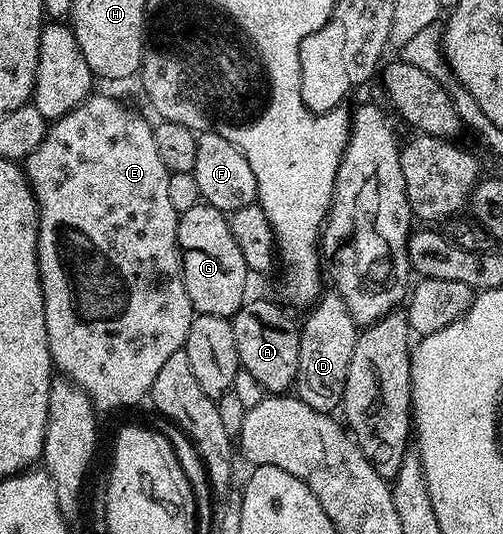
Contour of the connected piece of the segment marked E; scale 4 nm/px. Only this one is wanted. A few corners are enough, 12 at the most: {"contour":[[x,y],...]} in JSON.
{"contour":[[93,94],[22,161],[55,371],[151,393],[194,315],[153,125]]}

